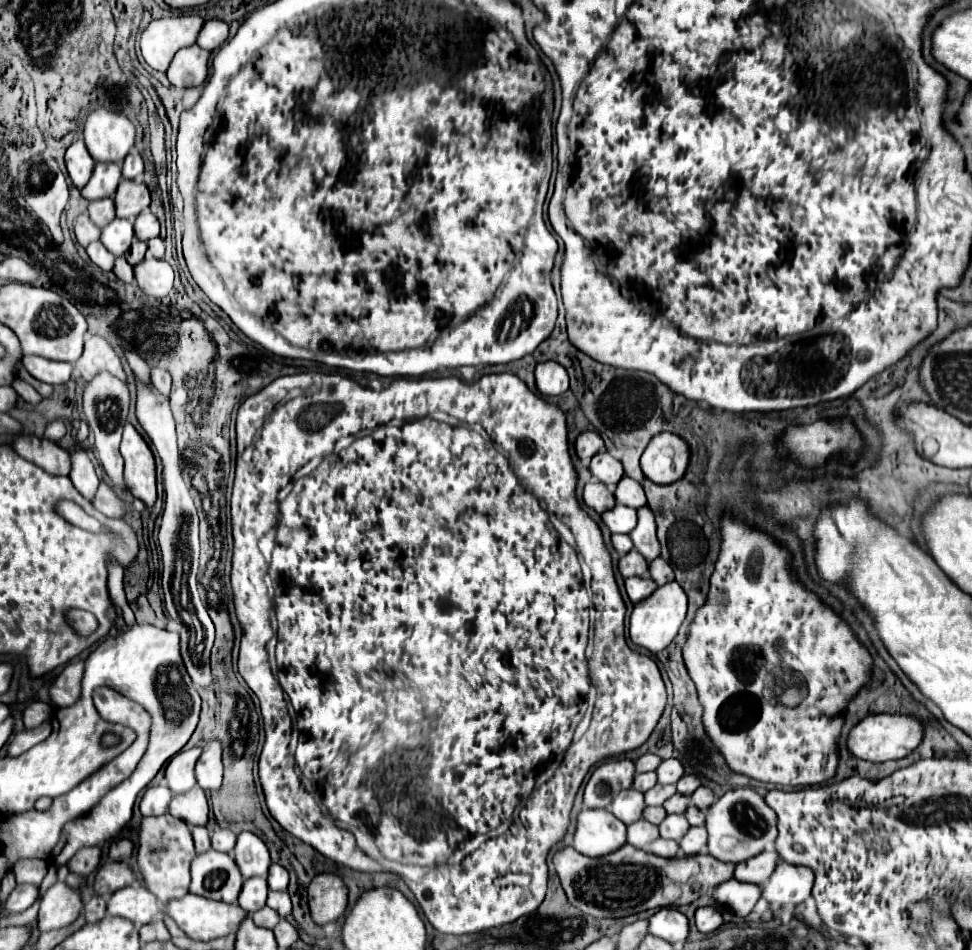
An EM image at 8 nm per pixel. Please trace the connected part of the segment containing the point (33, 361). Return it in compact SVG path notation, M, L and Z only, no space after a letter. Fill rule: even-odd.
M24 356L22 364L36 380L46 384L64 384L70 380L72 374L72 364L54 362L40 356Z

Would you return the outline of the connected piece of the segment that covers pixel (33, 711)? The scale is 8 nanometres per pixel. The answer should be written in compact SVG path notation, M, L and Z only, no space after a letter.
M32 702L22 713L26 728L34 728L48 718L50 718L50 704L46 704L46 702Z

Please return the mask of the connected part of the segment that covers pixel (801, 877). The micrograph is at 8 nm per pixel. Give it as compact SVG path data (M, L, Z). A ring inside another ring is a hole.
M778 860L776 870L762 886L762 898L772 906L798 906L810 896L812 884L814 874L810 868Z

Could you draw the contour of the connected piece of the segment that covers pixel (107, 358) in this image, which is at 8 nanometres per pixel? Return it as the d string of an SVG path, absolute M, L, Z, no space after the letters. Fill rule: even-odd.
M90 336L84 342L84 354L76 362L76 368L78 368L80 376L84 378L84 382L90 382L102 370L106 370L112 376L126 382L126 374L124 374L118 354L102 336Z

